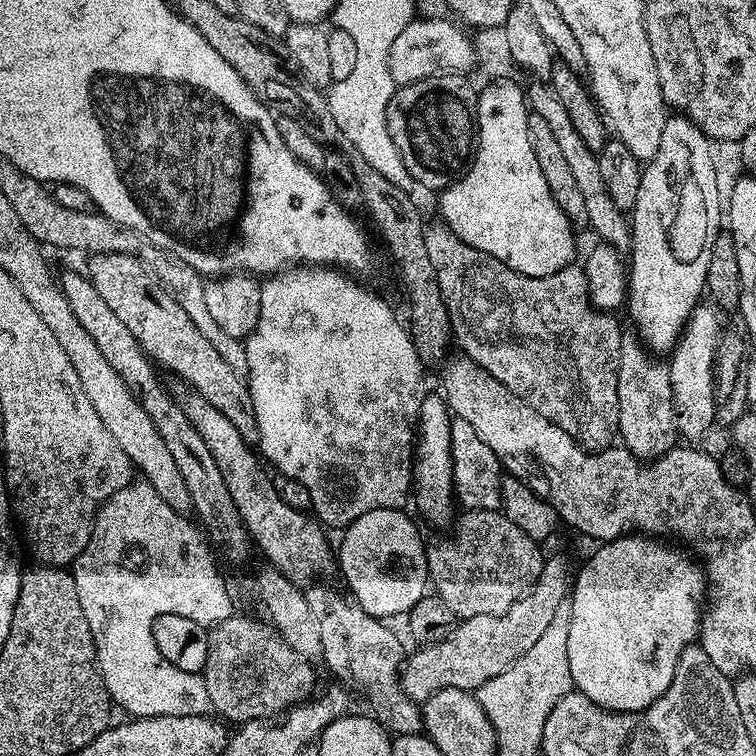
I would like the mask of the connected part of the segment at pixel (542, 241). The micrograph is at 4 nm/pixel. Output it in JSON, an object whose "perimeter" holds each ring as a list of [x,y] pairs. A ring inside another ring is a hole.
{"perimeter":[[[490,80],[479,89],[476,97],[478,143],[467,170],[439,193],[439,217],[467,245],[498,258],[516,273],[542,277],[557,272],[552,268],[556,264],[556,256],[552,256],[552,244],[556,244],[552,232],[574,232],[574,229],[554,202],[539,169],[530,145],[529,126],[525,126],[524,136],[516,136],[516,132],[484,132],[481,128],[484,124],[527,124],[530,105],[526,92],[513,80]],[[556,216],[565,220],[564,228],[552,224]]]}

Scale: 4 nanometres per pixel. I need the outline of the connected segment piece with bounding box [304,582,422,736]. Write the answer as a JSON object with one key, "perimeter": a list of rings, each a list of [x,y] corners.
{"perimeter":[[[316,582],[304,594],[306,602],[310,604],[310,614],[314,614],[314,619],[318,622],[318,638],[322,638],[324,655],[323,667],[328,667],[337,676],[333,676],[337,681],[351,686],[357,693],[365,692],[369,702],[372,703],[371,711],[375,719],[387,725],[393,733],[401,736],[419,733],[422,728],[421,709],[400,690],[400,669],[406,659],[403,642],[384,625],[387,623],[383,619],[366,614],[366,610],[359,608],[343,591],[341,592],[327,588],[324,582]]]}

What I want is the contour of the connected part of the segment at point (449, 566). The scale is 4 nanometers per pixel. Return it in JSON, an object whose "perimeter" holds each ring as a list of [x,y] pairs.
{"perimeter":[[[468,510],[463,514],[456,540],[436,540],[427,545],[428,579],[435,595],[440,596],[460,620],[497,616],[510,610],[516,599],[535,584],[544,568],[546,556],[540,553],[541,545],[528,537],[503,511]]]}

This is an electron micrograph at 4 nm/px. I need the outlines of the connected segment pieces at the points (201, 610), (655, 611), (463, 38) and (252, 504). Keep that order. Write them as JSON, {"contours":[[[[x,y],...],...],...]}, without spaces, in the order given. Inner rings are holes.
{"contours":[[[[124,488],[124,494],[118,492],[99,505],[88,545],[70,565],[74,586],[78,586],[78,602],[82,602],[82,614],[86,614],[96,647],[96,667],[104,680],[109,701],[119,711],[121,708],[129,712],[127,715],[132,718],[208,716],[213,711],[203,675],[186,673],[165,663],[152,640],[152,624],[159,616],[178,615],[196,624],[213,626],[234,615],[228,584],[212,561],[209,541],[188,519],[187,515],[175,512],[156,492],[126,494]]],[[[629,534],[619,536],[616,540],[601,543],[600,548],[584,564],[580,573],[575,573],[574,583],[570,588],[570,608],[572,613],[567,613],[566,619],[570,622],[570,634],[566,638],[566,654],[570,662],[570,674],[575,691],[586,694],[590,702],[594,702],[603,708],[609,708],[611,712],[642,712],[645,708],[651,708],[653,702],[662,698],[674,678],[674,670],[678,666],[678,658],[689,644],[697,639],[700,630],[700,618],[702,605],[706,600],[706,577],[704,569],[687,551],[679,552],[676,548],[667,548],[667,543],[656,538],[649,538],[644,534]]],[[[414,18],[394,38],[388,65],[396,84],[404,87],[426,77],[471,73],[477,65],[476,49],[471,37],[468,38],[451,19]]],[[[192,398],[188,404],[185,403],[185,412],[188,420],[198,430],[206,446],[214,455],[214,460],[218,463],[218,468],[222,470],[223,477],[226,478],[226,486],[230,491],[230,498],[233,499],[238,508],[239,516],[248,531],[251,541],[256,544],[264,554],[265,560],[271,567],[274,567],[288,577],[295,584],[306,586],[318,579],[321,579],[332,566],[334,560],[330,558],[330,548],[323,530],[310,518],[300,514],[294,507],[284,502],[275,486],[270,482],[267,474],[262,470],[259,457],[253,452],[251,445],[248,445],[242,438],[234,424],[218,409],[210,406],[206,401],[199,398]]]]}

